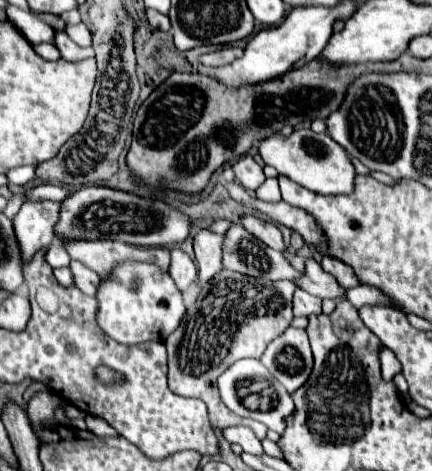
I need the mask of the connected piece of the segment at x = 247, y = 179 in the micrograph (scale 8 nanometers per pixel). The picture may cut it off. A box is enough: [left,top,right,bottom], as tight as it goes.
[233,155,263,189]

